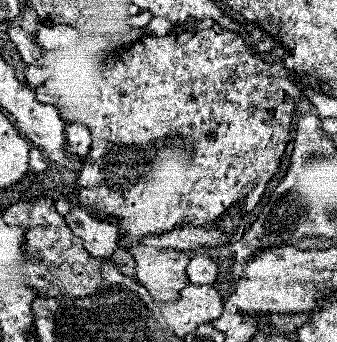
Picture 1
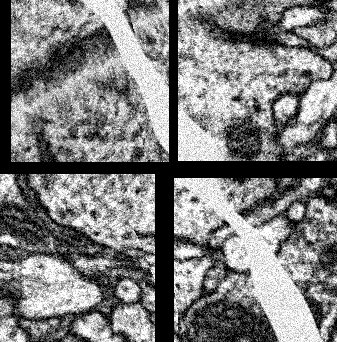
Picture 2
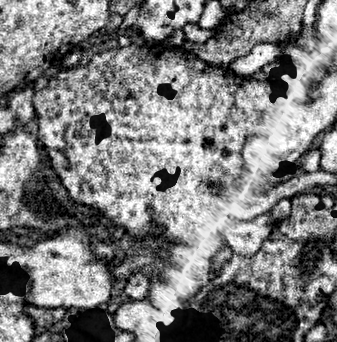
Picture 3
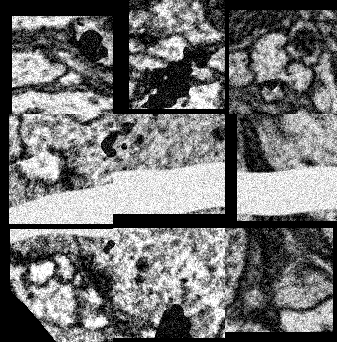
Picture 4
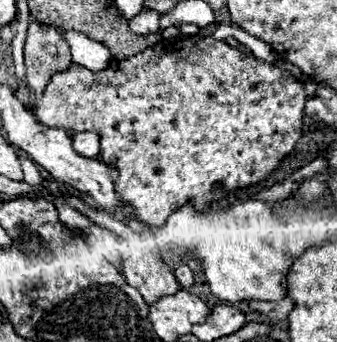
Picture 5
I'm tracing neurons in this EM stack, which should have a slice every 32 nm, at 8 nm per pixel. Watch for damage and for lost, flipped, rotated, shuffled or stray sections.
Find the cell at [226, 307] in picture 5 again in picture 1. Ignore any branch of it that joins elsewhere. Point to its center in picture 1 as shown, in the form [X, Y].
[236, 328]

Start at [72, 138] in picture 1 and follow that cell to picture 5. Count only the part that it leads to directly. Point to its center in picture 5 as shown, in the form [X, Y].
[85, 142]

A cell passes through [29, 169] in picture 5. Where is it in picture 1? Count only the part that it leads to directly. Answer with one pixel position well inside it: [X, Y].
[35, 162]

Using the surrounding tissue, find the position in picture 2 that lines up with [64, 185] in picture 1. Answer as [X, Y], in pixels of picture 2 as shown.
[295, 187]

